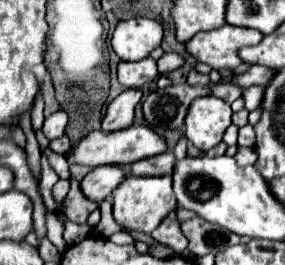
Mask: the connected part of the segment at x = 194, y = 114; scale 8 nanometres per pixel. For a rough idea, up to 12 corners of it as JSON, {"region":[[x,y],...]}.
{"region":[[220,98],[192,102],[186,138],[206,152],[222,142],[232,110]]}

